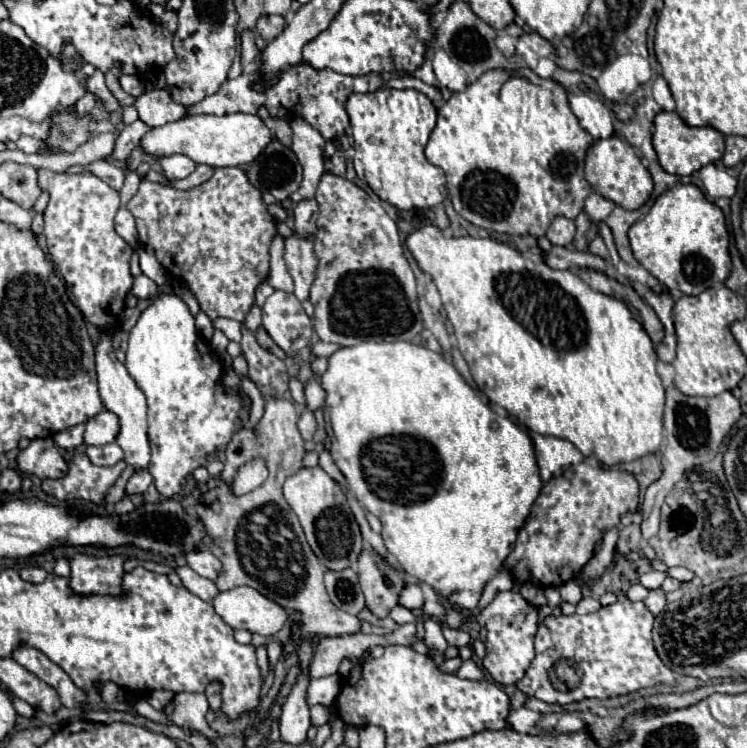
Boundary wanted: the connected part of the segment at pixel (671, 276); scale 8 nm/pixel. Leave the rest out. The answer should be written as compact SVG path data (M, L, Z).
M679 184L663 192L649 214L629 228L628 238L635 260L669 290L681 294L701 294L731 272L725 216L695 184Z

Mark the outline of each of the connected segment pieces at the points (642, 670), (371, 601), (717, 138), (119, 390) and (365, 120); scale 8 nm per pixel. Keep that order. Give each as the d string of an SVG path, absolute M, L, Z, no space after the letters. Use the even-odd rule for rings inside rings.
M615 592L617 602L609 606L601 606L597 612L579 616L579 614L551 614L547 616L537 630L535 636L535 658L527 668L525 676L517 682L517 688L533 698L553 704L571 704L583 698L615 698L629 692L637 692L641 688L653 688L657 684L675 686L673 672L661 662L653 648L651 626L653 614L647 610L645 602L633 602L625 592ZM557 660L575 660L583 668L581 684L561 694L551 682L547 670Z
M363 550L357 564L359 584L367 600L367 608L377 618L387 618L397 604L397 596L405 584L403 576L391 568L379 554Z
M659 112L655 116L655 132L653 132L653 148L659 156L659 164L665 172L677 176L689 176L695 170L721 160L725 152L725 136L709 126L691 128L687 126L677 112Z
M101 332L101 340L95 348L95 362L97 362L97 378L99 378L99 396L103 400L105 410L117 414L119 418L119 434L115 442L125 452L125 462L131 464L135 470L147 470L151 460L151 448L147 440L147 400L143 392L137 388L133 378L129 376L127 368L115 358L111 348L111 332Z
M383 86L371 94L351 94L345 108L353 126L355 172L359 178L365 178L365 182L383 202L389 202L399 210L413 210L413 208L431 208L445 200L445 184L447 184L445 174L441 168L429 164L423 154L429 134L435 128L437 120L437 110L425 94L417 90L395 90Z

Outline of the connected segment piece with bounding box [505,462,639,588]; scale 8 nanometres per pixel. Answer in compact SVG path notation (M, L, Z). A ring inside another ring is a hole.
M585 462L571 466L559 478L551 478L541 488L529 518L519 530L513 552L505 560L505 566L509 566L521 582L533 580L541 588L561 586L575 578L593 558L593 546L599 538L603 538L605 530L617 526L619 516L623 512L635 512L637 506L639 486L633 474L591 468Z

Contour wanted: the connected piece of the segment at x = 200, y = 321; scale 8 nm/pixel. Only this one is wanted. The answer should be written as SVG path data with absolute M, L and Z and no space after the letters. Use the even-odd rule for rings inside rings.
M203 312L197 314L195 326L197 326L197 332L199 332L205 340L211 340L211 336L213 336L213 322L211 322Z

